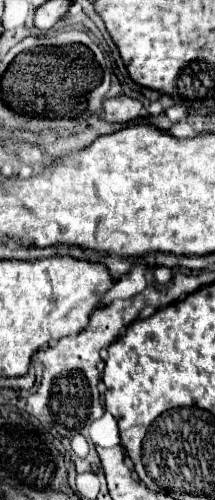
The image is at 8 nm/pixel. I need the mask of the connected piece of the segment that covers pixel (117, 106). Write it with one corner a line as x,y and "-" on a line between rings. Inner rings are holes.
124,94
116,96
116,98
108,98
104,102
104,120
106,122
128,124
128,122
138,120
140,114
142,114
142,104

